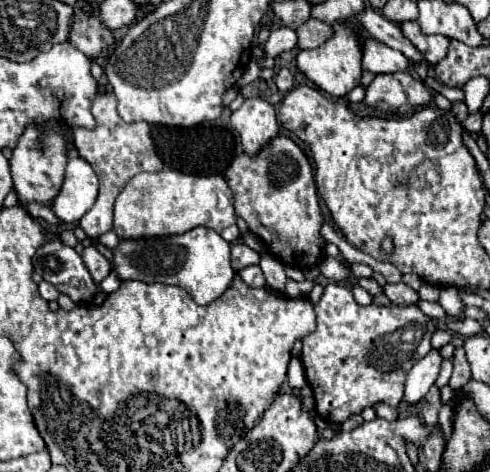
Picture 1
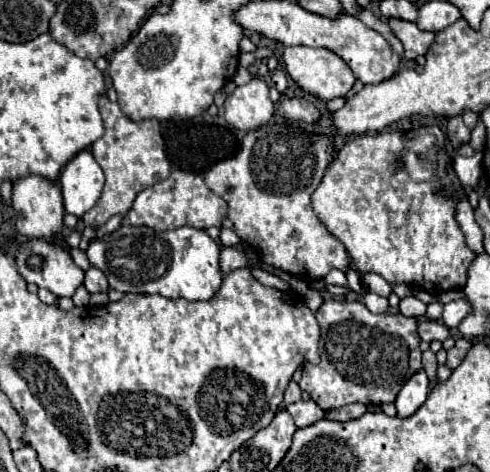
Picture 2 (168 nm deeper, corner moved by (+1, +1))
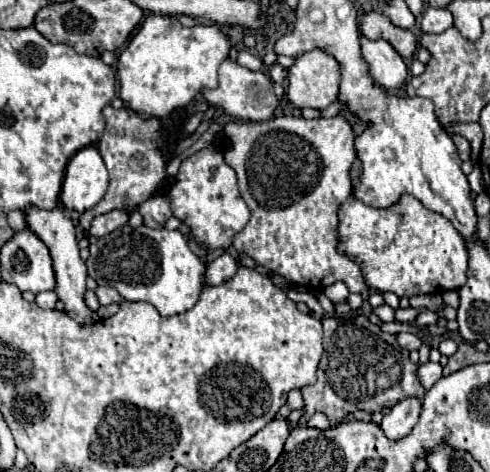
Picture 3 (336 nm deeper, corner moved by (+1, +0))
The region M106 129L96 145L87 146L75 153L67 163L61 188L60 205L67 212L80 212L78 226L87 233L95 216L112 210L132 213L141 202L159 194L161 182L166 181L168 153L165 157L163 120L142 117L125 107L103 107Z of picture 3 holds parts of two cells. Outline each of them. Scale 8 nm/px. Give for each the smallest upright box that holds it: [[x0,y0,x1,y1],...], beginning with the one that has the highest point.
[[77,103,168,233],[60,145,109,212]]

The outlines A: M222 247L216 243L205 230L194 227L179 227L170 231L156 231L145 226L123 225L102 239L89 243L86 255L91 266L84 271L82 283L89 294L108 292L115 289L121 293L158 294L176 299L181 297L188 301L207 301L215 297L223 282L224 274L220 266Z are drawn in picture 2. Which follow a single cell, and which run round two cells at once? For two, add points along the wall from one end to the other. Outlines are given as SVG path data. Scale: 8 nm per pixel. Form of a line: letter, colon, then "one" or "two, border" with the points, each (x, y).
A: two, border (91, 265), (97, 267), (103, 273), (108, 288)

